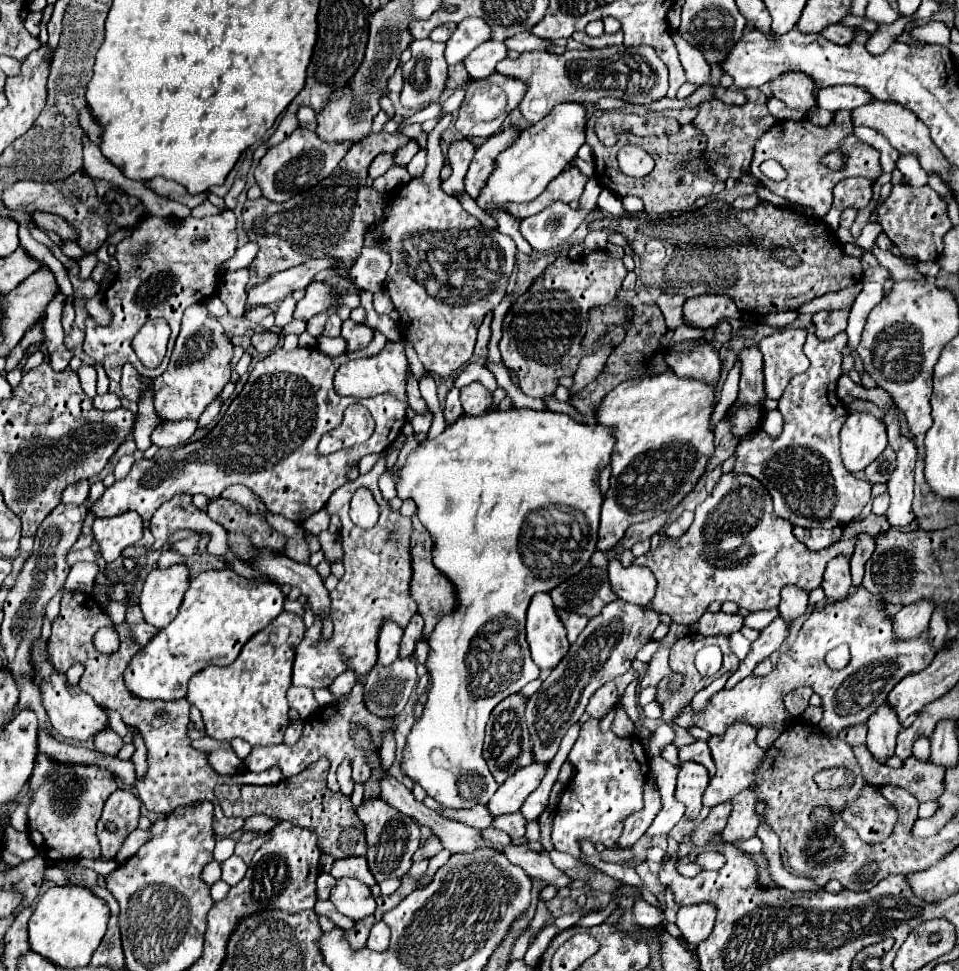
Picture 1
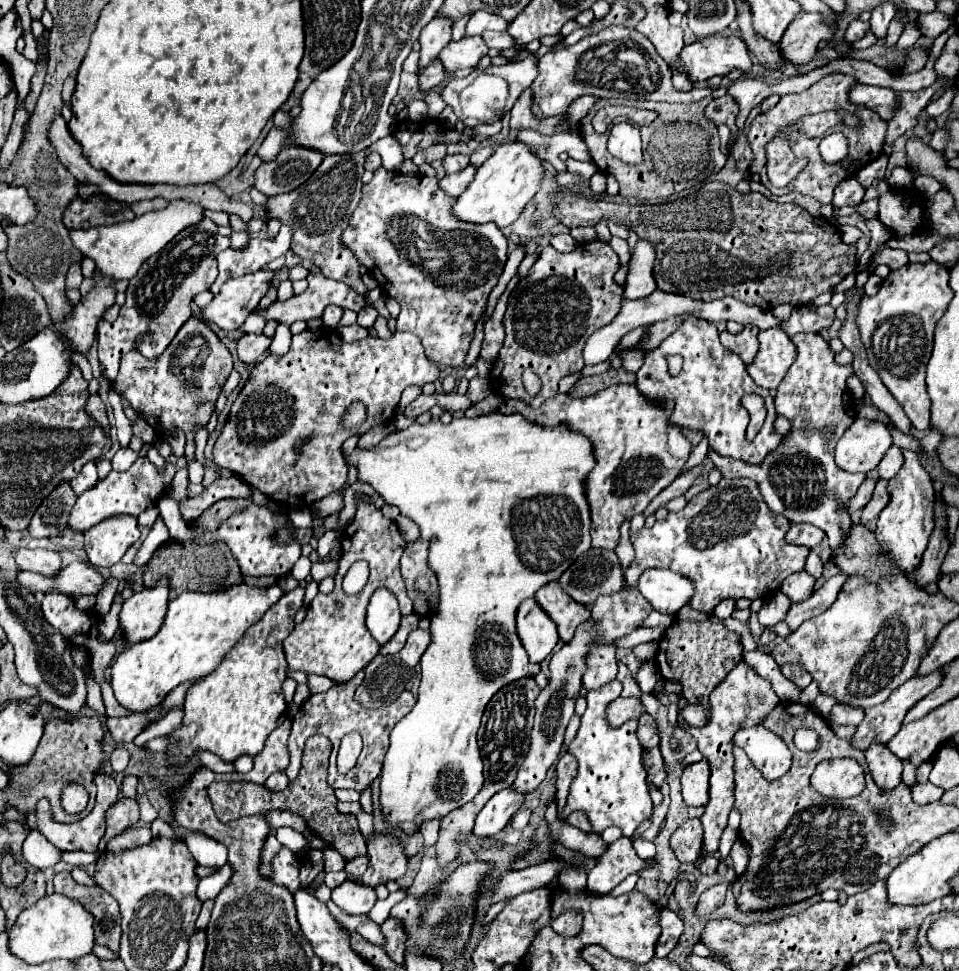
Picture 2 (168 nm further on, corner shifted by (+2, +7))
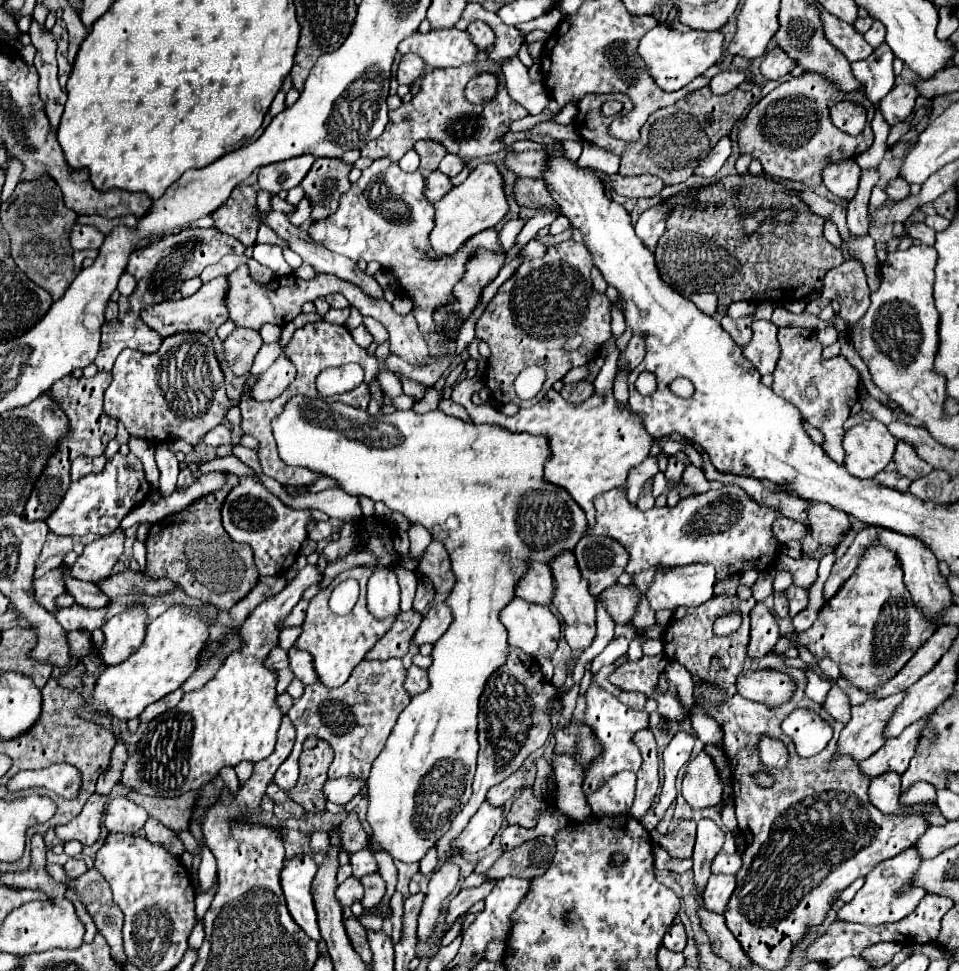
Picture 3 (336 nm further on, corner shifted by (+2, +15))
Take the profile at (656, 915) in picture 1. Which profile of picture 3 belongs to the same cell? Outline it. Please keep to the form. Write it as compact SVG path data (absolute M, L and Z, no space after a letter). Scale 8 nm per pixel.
M677 924L677 926L671 926L663 938L663 946L667 950L675 950L675 952L681 952L685 948L685 942L687 942L687 936L685 936L685 928L683 924Z

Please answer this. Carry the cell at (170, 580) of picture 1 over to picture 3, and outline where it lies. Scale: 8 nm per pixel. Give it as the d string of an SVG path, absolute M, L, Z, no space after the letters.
M141 606L125 610L123 614L105 622L101 628L105 640L101 646L95 646L99 662L105 666L125 662L141 646L145 628L145 608Z

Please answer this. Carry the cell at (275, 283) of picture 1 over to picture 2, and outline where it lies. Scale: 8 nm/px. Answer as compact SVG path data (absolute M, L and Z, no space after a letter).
M265 268L255 274L227 280L213 302L203 308L203 320L215 322L223 330L237 330L275 284L275 274L277 270Z

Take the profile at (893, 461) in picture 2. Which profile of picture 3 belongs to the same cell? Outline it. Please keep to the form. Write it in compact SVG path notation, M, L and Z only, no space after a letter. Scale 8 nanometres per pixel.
M897 442L897 450L895 450L895 456L893 456L895 464L897 464L897 470L899 474L907 476L909 480L917 480L925 474L929 474L933 468L929 468L929 464L925 464L909 444L905 442Z

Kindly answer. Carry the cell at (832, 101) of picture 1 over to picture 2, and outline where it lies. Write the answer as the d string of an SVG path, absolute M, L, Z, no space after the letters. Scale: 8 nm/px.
M855 82L853 88L849 90L849 100L853 100L853 104L861 104L869 110L879 112L879 116L883 120L887 120L895 106L897 94L889 88L877 88L877 86L867 86L867 84Z

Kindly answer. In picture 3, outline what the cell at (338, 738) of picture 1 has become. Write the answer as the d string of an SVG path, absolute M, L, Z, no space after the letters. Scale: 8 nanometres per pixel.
M391 658L387 662L369 662L363 660L347 680L347 684L339 688L325 688L323 684L305 686L305 694L293 700L291 710L287 712L289 720L297 730L295 746L289 758L279 766L275 774L275 784L283 790L295 786L299 776L299 754L303 740L315 736L331 744L335 758L328 769L328 778L341 776L357 776L361 780L369 778L369 770L373 760L385 748L385 742L401 714L401 710L409 704L409 694L403 688L405 668L399 658Z

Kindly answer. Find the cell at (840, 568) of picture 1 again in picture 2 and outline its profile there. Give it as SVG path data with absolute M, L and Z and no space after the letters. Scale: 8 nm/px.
M797 334L791 340L795 342L799 356L787 370L775 396L775 408L779 408L779 414L791 422L791 432L783 438L781 448L769 452L761 464L729 460L729 456L717 456L713 450L709 450L707 456L723 478L755 480L773 514L783 514L791 522L809 522L819 526L829 538L829 564L833 564L835 554L845 548L845 536L853 524L845 506L865 480L865 474L849 474L833 460L837 440L855 420L855 406L847 390L847 376L853 374L853 368L845 368L835 362L835 352L823 336Z

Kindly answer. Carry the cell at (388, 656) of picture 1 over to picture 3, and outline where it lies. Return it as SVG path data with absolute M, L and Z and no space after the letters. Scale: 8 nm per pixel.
M375 568L367 584L367 608L375 618L395 616L399 612L399 584L389 568Z

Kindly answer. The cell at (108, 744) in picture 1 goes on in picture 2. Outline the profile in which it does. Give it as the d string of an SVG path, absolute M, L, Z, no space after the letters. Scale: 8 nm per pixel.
M153 708L145 714L131 714L129 718L107 718L107 728L115 744L127 744L131 742L147 724L147 720L159 718L159 708Z

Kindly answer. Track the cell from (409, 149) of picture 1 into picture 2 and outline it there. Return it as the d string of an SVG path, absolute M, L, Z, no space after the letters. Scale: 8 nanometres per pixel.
M389 134L381 140L373 143L367 150L367 155L371 152L379 152L381 158L383 158L383 166L387 170L401 170L401 164L405 162L405 156L403 156L403 146L399 144L399 140Z

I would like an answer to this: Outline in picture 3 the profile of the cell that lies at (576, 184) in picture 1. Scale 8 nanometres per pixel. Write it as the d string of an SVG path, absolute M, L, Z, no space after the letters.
M563 140L563 148L571 160L577 160L581 156L583 140Z

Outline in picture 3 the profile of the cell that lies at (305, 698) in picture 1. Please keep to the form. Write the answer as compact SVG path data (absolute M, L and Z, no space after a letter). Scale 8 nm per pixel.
M283 668L283 670L279 670L279 672L277 672L277 686L275 686L277 694L283 694L285 688L289 686L289 682L291 682L293 678L295 678L295 674L291 672L291 668Z

